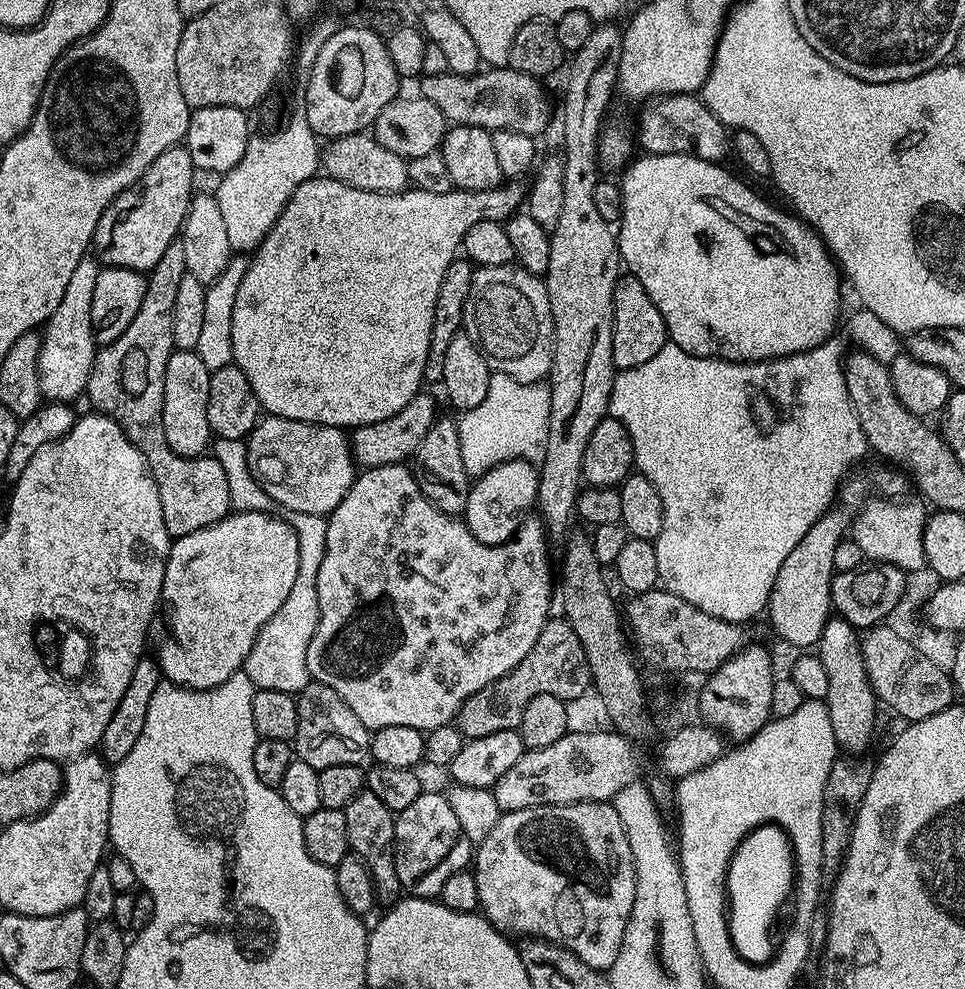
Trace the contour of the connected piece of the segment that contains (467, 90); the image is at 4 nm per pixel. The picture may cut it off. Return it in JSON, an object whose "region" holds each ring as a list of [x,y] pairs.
{"region":[[[507,66],[486,68],[472,76],[447,71],[440,75],[423,75],[419,95],[442,110],[445,121],[453,125],[478,125],[488,131],[515,130],[533,138],[539,137],[550,122],[550,102],[537,77],[522,74]]]}

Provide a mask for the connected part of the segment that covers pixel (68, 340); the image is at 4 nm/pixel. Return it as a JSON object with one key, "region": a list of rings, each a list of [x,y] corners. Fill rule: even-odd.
{"region":[[[85,258],[78,262],[70,283],[66,286],[58,309],[43,325],[39,350],[39,380],[41,395],[50,402],[73,403],[87,391],[90,370],[96,361],[98,345],[93,338],[93,323],[90,320],[91,299],[102,267],[96,258]]]}

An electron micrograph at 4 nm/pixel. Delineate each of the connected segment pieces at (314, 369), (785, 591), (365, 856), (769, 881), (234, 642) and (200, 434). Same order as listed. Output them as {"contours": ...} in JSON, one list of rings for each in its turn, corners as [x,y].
{"contours":[[[[313,178],[302,182],[298,190],[286,202],[282,214],[266,234],[266,238],[254,249],[242,286],[238,286],[238,298],[234,298],[234,326],[230,326],[232,339],[232,363],[250,382],[250,390],[258,398],[261,409],[267,415],[290,418],[298,422],[325,424],[331,428],[351,430],[361,428],[370,422],[382,422],[390,414],[398,414],[410,398],[421,391],[425,383],[424,371],[430,350],[430,330],[434,326],[434,306],[438,302],[438,286],[442,286],[442,274],[446,266],[457,259],[461,251],[464,235],[469,227],[483,220],[500,220],[517,215],[516,208],[525,203],[526,188],[520,182],[504,182],[491,190],[470,190],[456,188],[446,194],[430,194],[421,188],[409,187],[402,192],[371,192],[354,190],[337,180]]],[[[854,476],[845,479],[844,483],[841,484],[838,502],[833,503],[832,507],[822,514],[822,518],[818,518],[818,522],[814,522],[814,526],[810,526],[810,530],[806,530],[802,542],[798,542],[798,546],[794,546],[794,550],[790,550],[790,554],[786,557],[786,562],[782,562],[782,570],[778,570],[778,578],[774,578],[774,586],[768,599],[766,616],[772,619],[773,630],[786,643],[800,648],[796,650],[811,649],[808,648],[811,644],[812,647],[819,645],[822,630],[826,626],[828,619],[833,615],[832,577],[834,575],[834,549],[836,549],[840,540],[845,539],[846,533],[852,527],[853,520],[855,520],[860,509],[864,507],[870,496],[867,482],[860,476]]],[[[367,790],[358,793],[354,802],[347,804],[342,811],[346,818],[349,849],[368,868],[376,887],[377,901],[384,906],[391,905],[402,892],[396,873],[396,816]]],[[[764,823],[748,833],[736,848],[725,884],[728,930],[736,952],[751,964],[765,964],[774,954],[770,928],[784,900],[794,888],[794,857],[788,836],[774,824]]],[[[237,512],[223,516],[218,522],[206,526],[202,530],[194,530],[194,534],[175,537],[171,541],[168,549],[168,561],[166,562],[166,574],[162,582],[160,599],[166,605],[168,603],[168,617],[164,624],[168,627],[168,637],[160,644],[160,649],[154,653],[154,659],[160,665],[163,679],[169,684],[178,684],[181,688],[197,688],[206,690],[207,688],[217,688],[226,682],[234,673],[241,671],[258,638],[260,628],[278,614],[282,602],[290,598],[290,590],[294,586],[294,578],[298,578],[298,536],[287,519],[279,520],[272,512]]],[[[174,350],[166,362],[166,378],[164,379],[164,401],[162,402],[162,431],[166,434],[166,442],[170,450],[179,456],[203,456],[209,451],[213,439],[210,422],[206,418],[206,402],[210,398],[210,378],[212,373],[198,358],[195,350]]]]}

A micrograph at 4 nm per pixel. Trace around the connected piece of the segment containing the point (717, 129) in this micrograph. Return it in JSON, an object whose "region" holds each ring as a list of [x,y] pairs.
{"region":[[[677,92],[670,96],[658,96],[649,99],[641,108],[644,109],[640,112],[634,136],[645,153],[653,156],[686,154],[711,164],[727,161],[727,156],[730,156],[729,129],[704,105],[699,95]]]}

